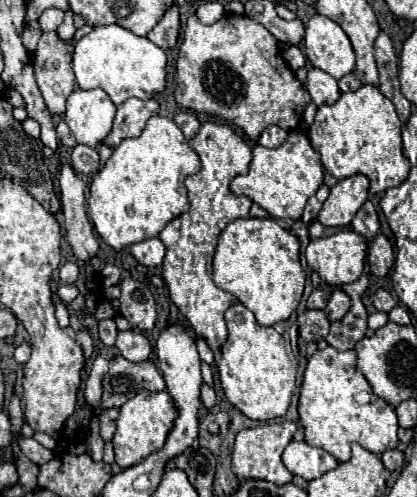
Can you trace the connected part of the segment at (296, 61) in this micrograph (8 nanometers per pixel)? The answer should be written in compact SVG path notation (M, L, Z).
M289 46L289 50L283 52L283 58L287 60L287 64L293 68L293 70L299 70L305 66L305 56L303 52L297 48L297 46Z

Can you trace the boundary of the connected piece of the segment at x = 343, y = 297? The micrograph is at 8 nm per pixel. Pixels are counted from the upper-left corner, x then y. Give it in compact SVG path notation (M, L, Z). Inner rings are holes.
M335 290L329 298L329 304L327 304L329 322L341 320L347 314L347 310L349 310L349 296L343 290Z

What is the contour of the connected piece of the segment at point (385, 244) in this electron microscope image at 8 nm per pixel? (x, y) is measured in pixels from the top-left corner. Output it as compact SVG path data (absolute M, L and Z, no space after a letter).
M379 232L371 244L371 252L369 252L369 266L371 266L371 274L383 278L387 276L387 272L391 270L395 262L395 254L393 254L393 246L391 242Z

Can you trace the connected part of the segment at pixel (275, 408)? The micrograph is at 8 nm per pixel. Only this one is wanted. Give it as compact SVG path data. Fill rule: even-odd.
M235 302L225 312L225 322L227 322L229 338L221 348L221 358L217 366L227 400L251 420L267 422L285 416L291 404L291 396L297 389L298 362L293 354L290 340L285 344L284 337L279 332L275 332L275 328L259 326L255 316L241 302Z

